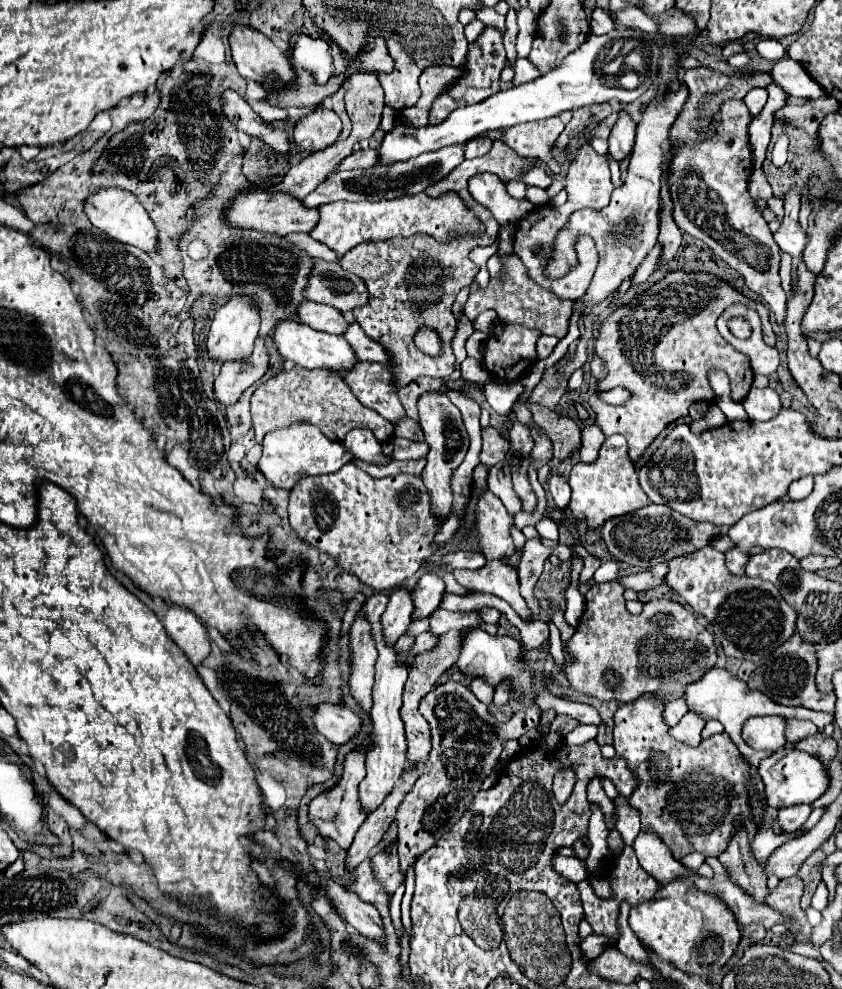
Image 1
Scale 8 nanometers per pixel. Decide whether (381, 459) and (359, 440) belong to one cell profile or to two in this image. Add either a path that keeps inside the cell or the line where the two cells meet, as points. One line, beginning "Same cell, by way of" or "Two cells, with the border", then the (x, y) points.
Same cell, by way of (378, 458), (360, 448)

